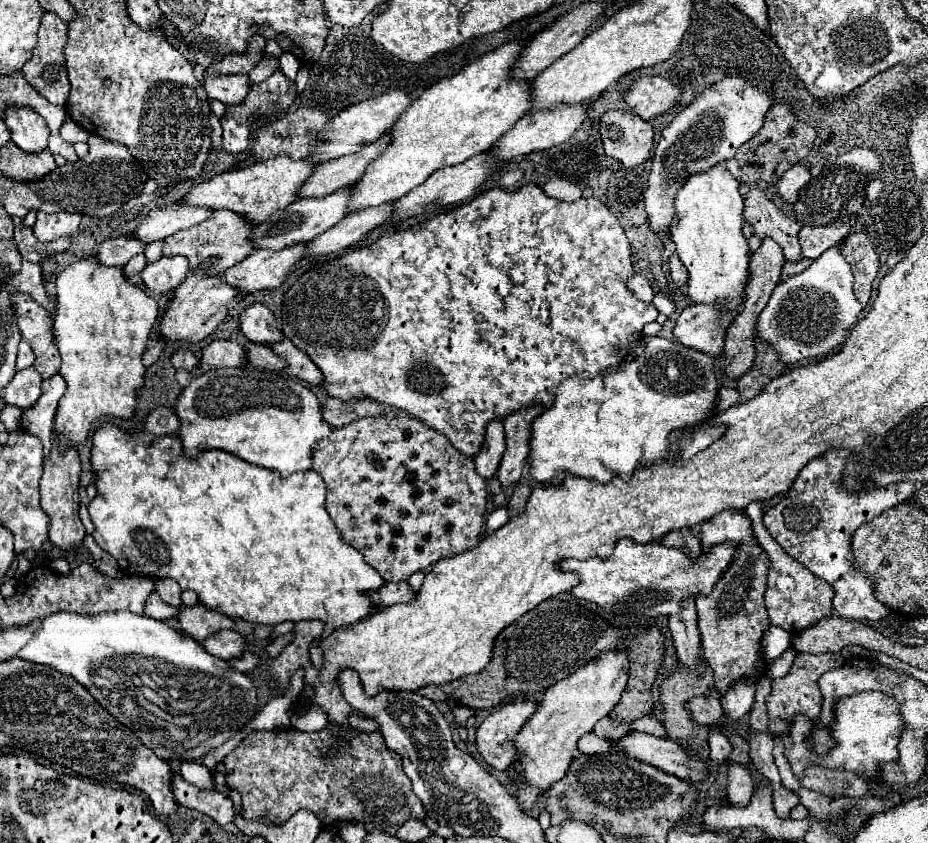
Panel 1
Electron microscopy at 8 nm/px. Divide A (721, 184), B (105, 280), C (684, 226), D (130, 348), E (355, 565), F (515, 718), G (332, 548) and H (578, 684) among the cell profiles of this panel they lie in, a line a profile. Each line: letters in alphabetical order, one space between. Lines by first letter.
A C
B D
E G
F
H

